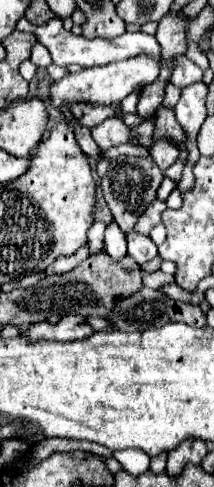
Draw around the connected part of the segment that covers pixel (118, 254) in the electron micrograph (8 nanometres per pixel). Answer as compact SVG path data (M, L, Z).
M110 222L106 226L104 242L106 242L106 252L108 252L108 256L112 256L112 260L122 260L126 256L126 238L116 222Z

